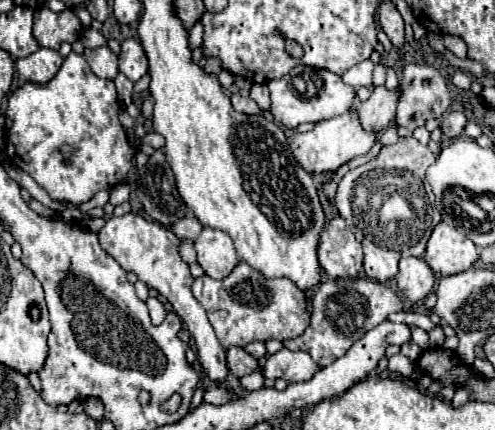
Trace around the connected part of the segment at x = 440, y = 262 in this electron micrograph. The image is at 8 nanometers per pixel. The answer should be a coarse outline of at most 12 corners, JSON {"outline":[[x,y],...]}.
{"outline":[[438,223],[424,261],[438,275],[470,269],[478,247]]}

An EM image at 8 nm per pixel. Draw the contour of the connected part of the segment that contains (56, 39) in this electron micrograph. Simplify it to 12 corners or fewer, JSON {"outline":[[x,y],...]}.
{"outline":[[72,9],[34,13],[40,47],[58,49],[80,37],[82,23]]}

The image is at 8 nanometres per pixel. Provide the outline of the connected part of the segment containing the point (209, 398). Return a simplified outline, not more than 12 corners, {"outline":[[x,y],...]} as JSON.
{"outline":[[212,385],[204,391],[206,403],[222,405],[232,399],[228,389]]}

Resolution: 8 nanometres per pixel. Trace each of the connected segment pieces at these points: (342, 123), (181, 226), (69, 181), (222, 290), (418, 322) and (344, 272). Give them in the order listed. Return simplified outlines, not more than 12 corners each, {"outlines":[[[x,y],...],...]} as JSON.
{"outlines":[[[356,111],[294,133],[290,151],[312,175],[366,155],[376,133]],[[196,217],[176,221],[172,225],[178,237],[194,239],[200,235],[202,225]],[[72,51],[8,97],[6,155],[50,199],[118,185],[114,83]],[[240,261],[192,293],[224,349],[310,325],[304,293]],[[405,311],[388,320],[418,326],[426,332],[438,326],[427,315]],[[342,217],[326,223],[318,259],[334,279],[362,273],[362,247]]]}

